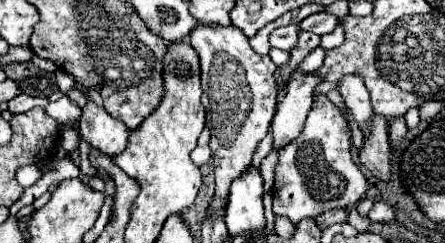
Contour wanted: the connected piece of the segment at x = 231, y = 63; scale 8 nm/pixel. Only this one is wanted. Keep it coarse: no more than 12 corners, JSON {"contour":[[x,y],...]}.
{"contour":[[237,26],[189,34],[201,60],[213,210],[275,116],[277,66]]}

